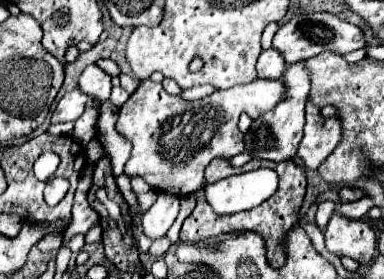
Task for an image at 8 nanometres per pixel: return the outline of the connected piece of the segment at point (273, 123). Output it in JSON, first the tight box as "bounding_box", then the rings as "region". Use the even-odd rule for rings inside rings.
{"bounding_box":[245,63,311,161],"region":[[[303,63],[289,65],[283,75],[281,75],[283,85],[287,85],[283,99],[277,103],[275,109],[267,111],[261,115],[257,121],[253,121],[249,133],[245,133],[245,149],[253,151],[259,159],[269,159],[269,161],[285,161],[295,157],[299,141],[303,137],[303,125],[305,125],[305,103],[309,99],[311,91],[311,81],[309,81],[309,71]]]}

